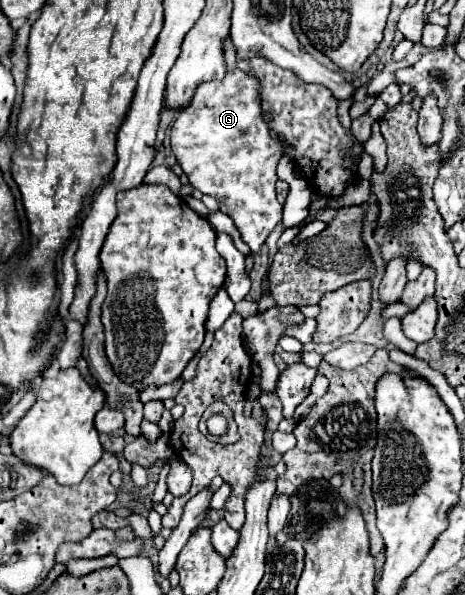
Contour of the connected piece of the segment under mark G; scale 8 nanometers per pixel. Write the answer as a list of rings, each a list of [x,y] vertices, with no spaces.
[[[227,71],[225,79],[221,81],[209,81],[197,87],[193,101],[181,111],[177,121],[171,129],[171,149],[183,167],[185,175],[189,177],[189,183],[193,189],[199,189],[201,193],[207,193],[217,199],[219,211],[229,215],[235,221],[235,227],[239,229],[243,241],[249,245],[253,253],[261,251],[261,245],[269,237],[269,233],[275,229],[277,223],[281,223],[283,207],[275,197],[275,183],[277,183],[277,161],[283,155],[283,147],[279,147],[279,139],[271,137],[269,127],[265,125],[261,117],[261,99],[259,99],[259,81],[241,71]]]

